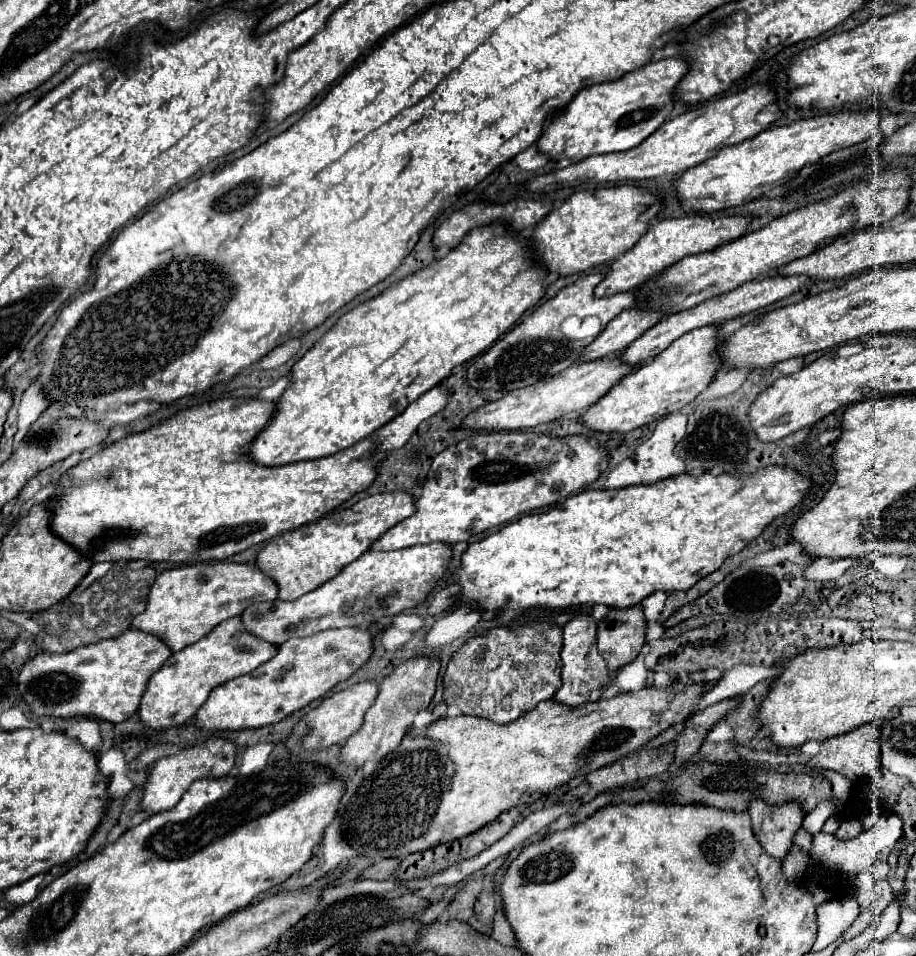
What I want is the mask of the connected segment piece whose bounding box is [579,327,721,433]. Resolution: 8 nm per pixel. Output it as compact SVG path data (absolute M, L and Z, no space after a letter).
M701 327L685 333L683 337L679 337L679 341L675 341L675 345L669 345L663 353L659 353L655 361L643 363L633 373L623 377L617 385L613 385L603 395L603 399L593 403L585 413L579 415L579 421L587 429L599 433L629 433L637 427L683 409L711 383L713 375L721 369L719 361L711 355L719 345L715 335L717 327Z

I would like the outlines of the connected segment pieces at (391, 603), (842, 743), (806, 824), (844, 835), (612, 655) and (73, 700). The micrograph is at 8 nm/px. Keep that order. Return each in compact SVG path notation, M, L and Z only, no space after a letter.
M441 543L415 545L403 551L367 551L349 563L339 575L297 601L275 599L269 603L249 605L241 613L241 621L251 635L279 647L291 637L307 637L333 627L355 627L379 617L391 617L419 605L427 597L445 573L449 557L449 545Z
M875 721L875 723L861 725L861 727L857 727L849 733L825 739L821 743L821 751L811 759L813 767L823 767L823 769L837 771L851 781L875 775L877 773L877 763L879 763L879 729L881 727L883 727L883 721Z
M823 801L823 803L819 803L819 805L809 813L809 815L805 815L801 827L803 827L807 833L817 835L817 833L821 831L823 823L825 823L833 813L835 813L833 803L831 803L831 801Z
M845 819L845 821L841 821L835 837L841 839L841 841L847 841L847 839L857 837L861 831L863 829L861 829L861 821L859 819Z
M641 605L631 609L611 609L597 627L597 645L599 653L605 657L609 671L617 671L619 667L631 663L645 645L645 617L641 613Z
M127 629L115 639L103 639L63 655L43 651L19 669L19 697L35 717L91 717L121 723L137 711L149 677L169 655L171 651L163 641L139 629Z

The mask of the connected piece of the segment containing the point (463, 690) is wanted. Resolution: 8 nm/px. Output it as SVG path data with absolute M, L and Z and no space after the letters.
M549 623L525 625L517 629L497 627L491 629L485 637L469 639L461 649L451 657L445 677L443 677L443 701L455 705L465 715L487 717L495 723L509 723L519 715L531 711L539 701L551 699L561 681L561 627Z

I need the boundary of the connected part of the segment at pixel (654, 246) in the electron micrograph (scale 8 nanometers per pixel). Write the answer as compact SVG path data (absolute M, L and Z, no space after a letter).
M687 215L677 219L661 219L655 225L647 229L647 233L621 257L617 257L605 279L595 287L595 297L609 297L623 291L633 291L637 285L647 281L649 277L661 273L663 269L671 267L673 263L681 261L687 255L697 255L703 251L711 251L727 241L733 241L745 233L745 227L749 225L749 217L743 215L731 215L731 217L709 217L709 215Z

